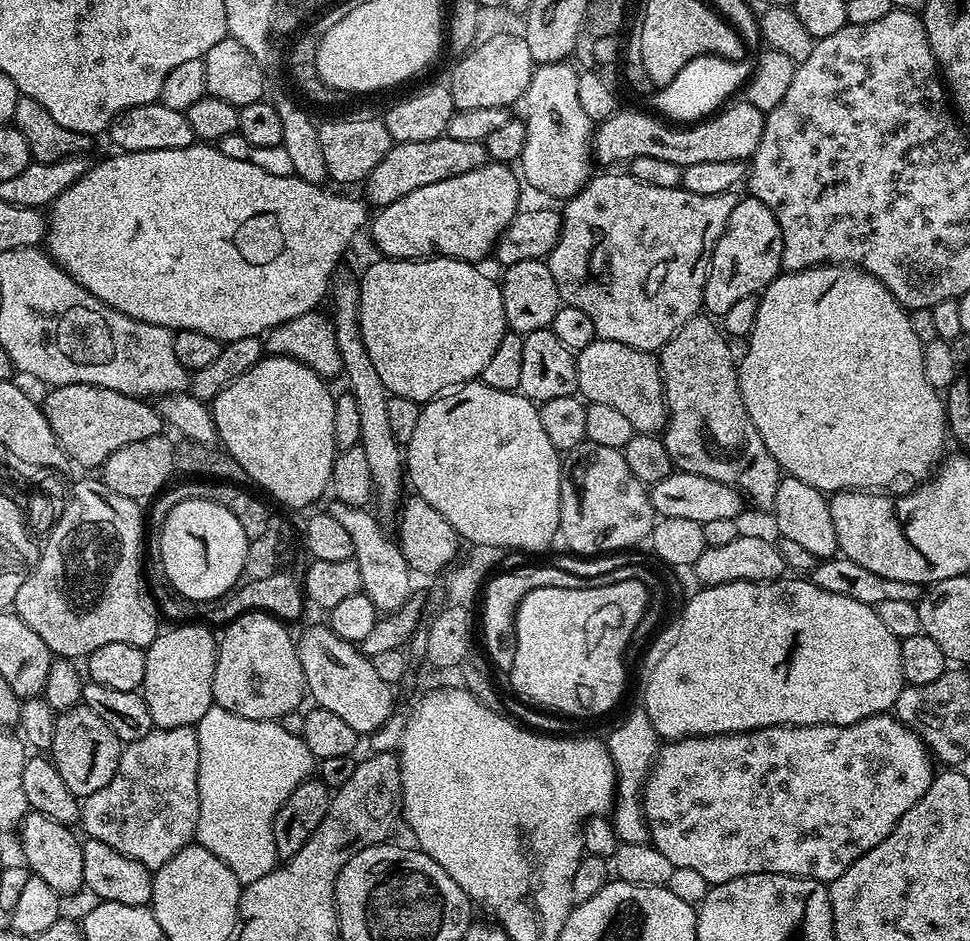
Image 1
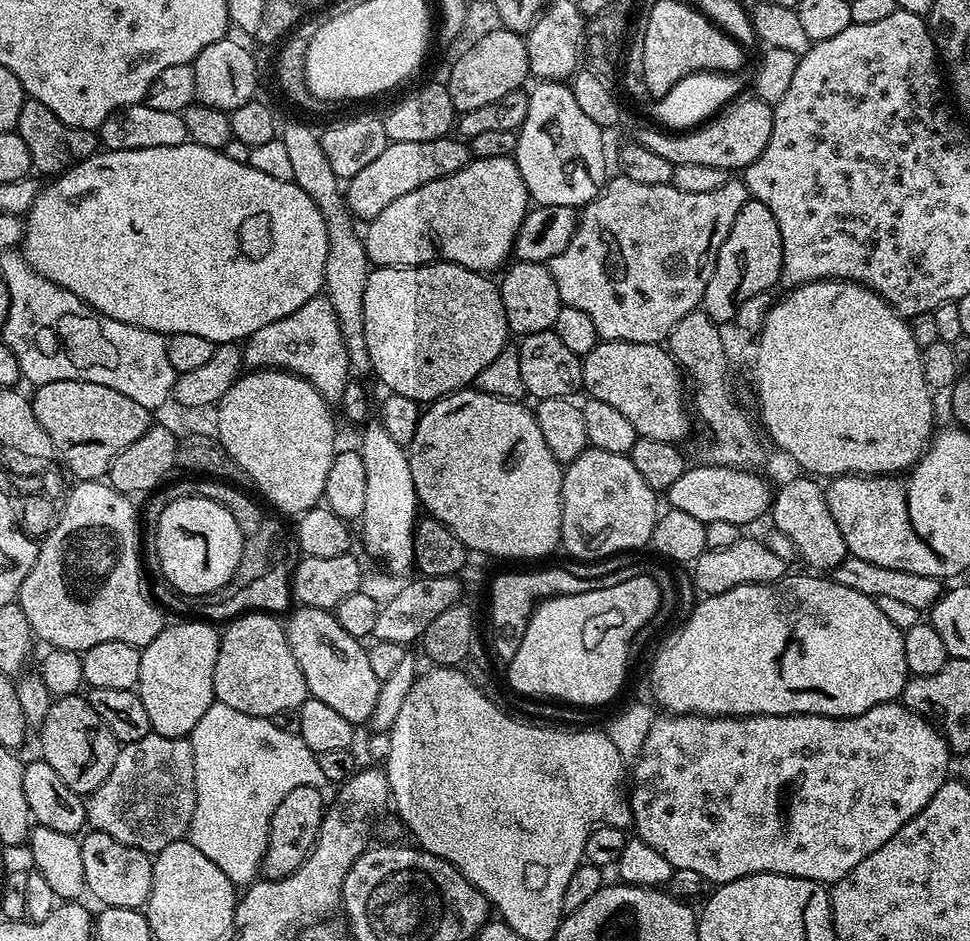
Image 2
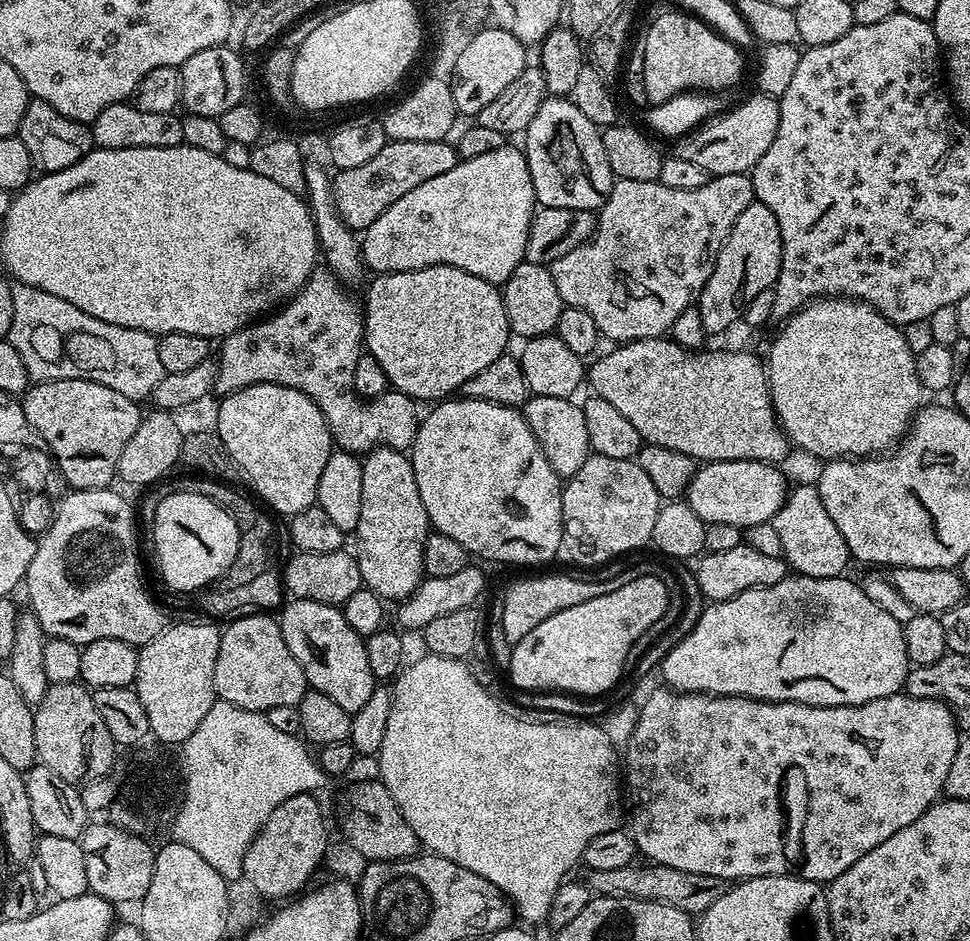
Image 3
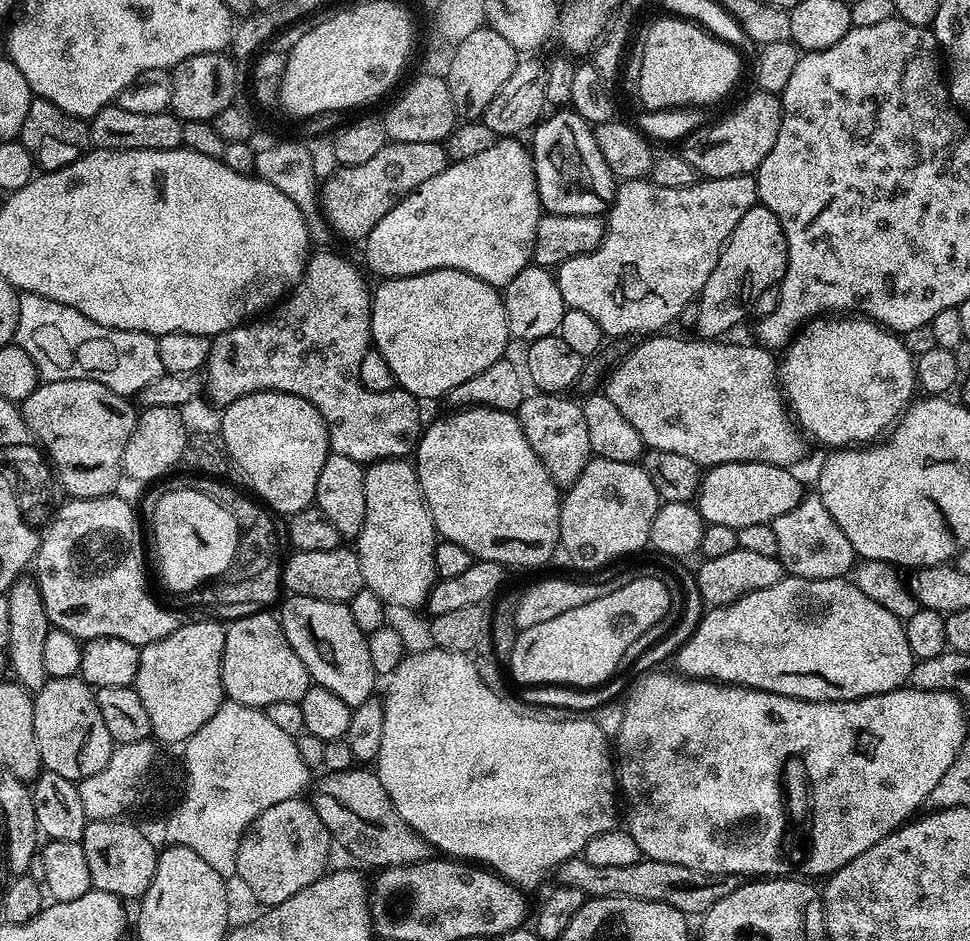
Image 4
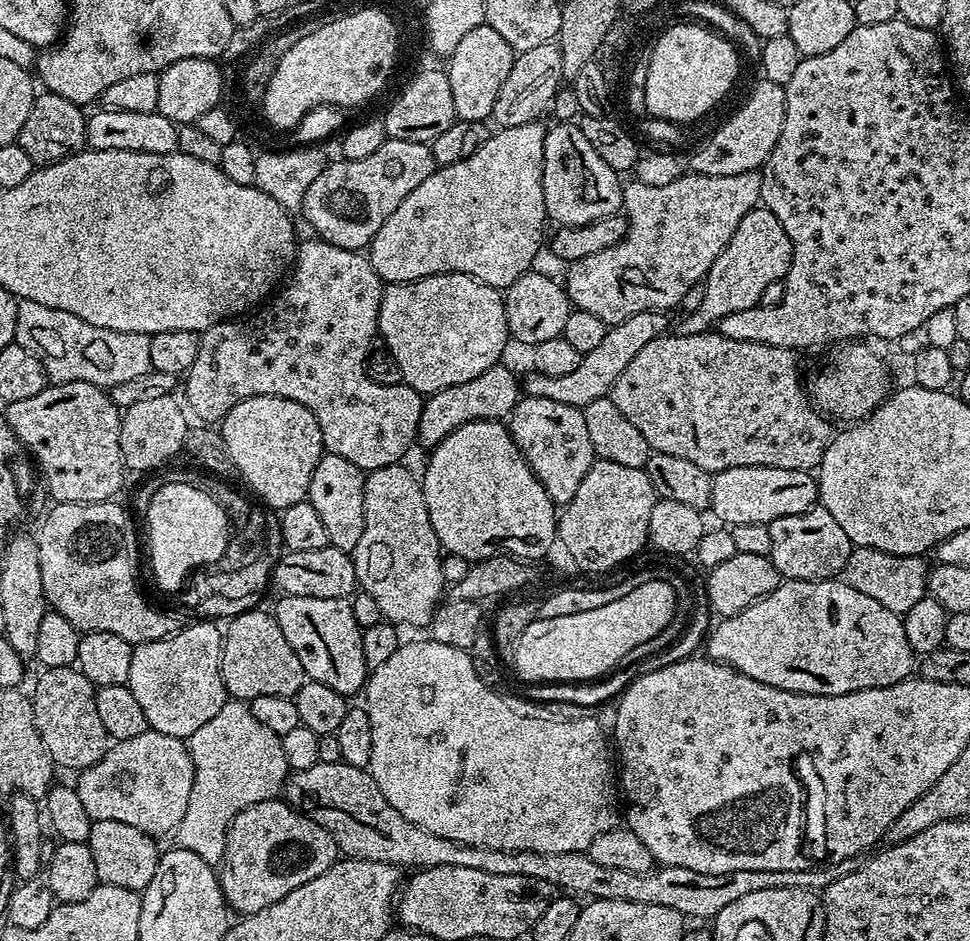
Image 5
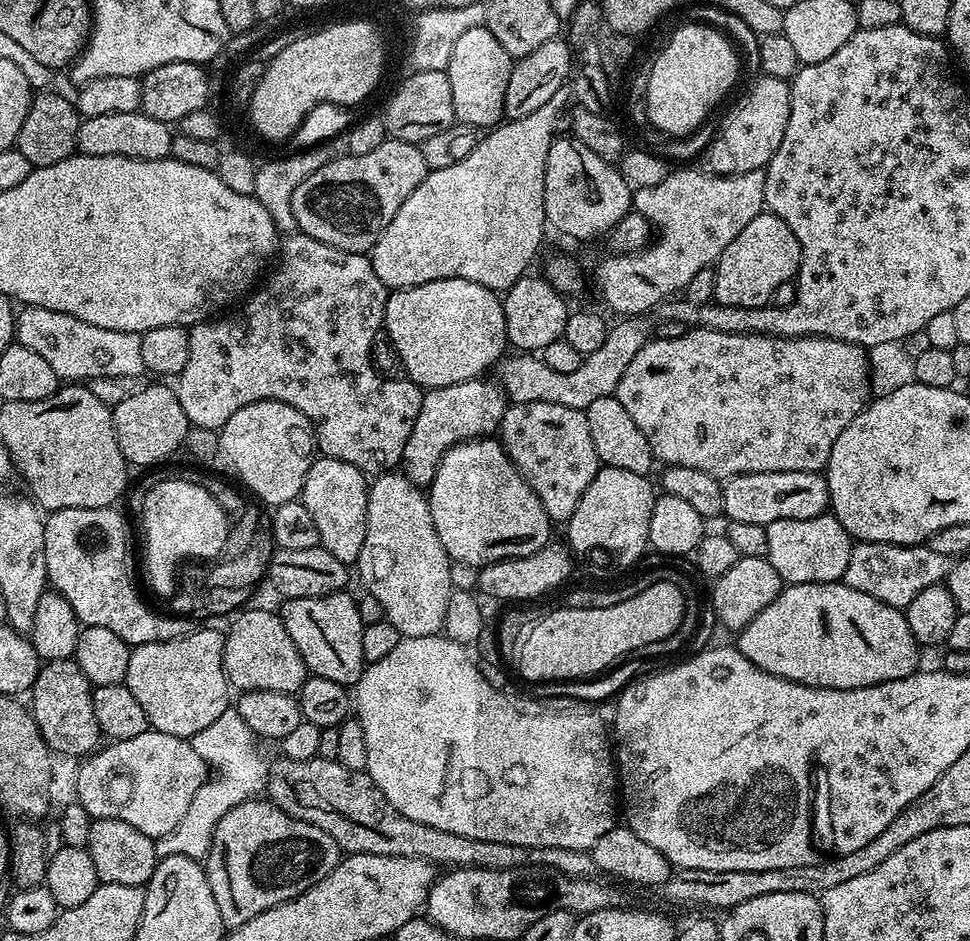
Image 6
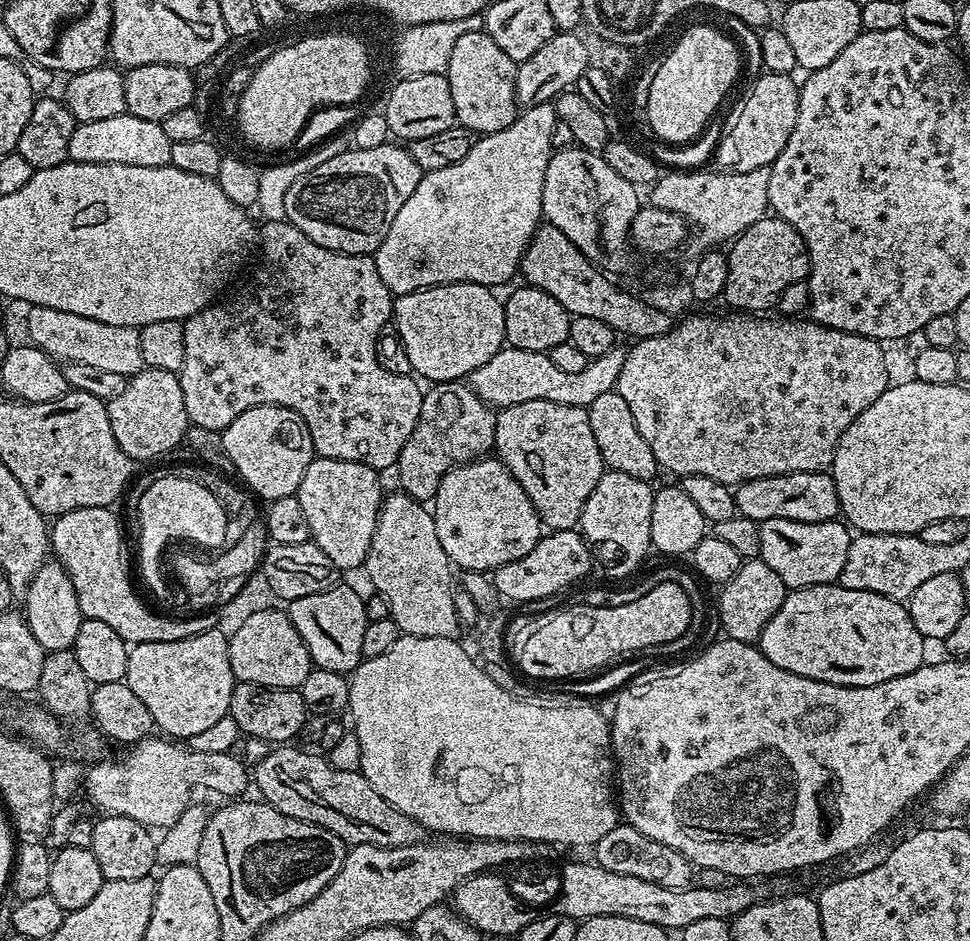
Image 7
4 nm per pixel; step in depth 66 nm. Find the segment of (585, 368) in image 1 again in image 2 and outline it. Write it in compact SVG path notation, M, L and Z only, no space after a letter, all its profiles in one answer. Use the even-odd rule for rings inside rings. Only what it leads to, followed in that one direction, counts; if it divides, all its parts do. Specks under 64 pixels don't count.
M601 340L594 346L594 350L590 350L590 354L582 358L582 363L583 391L588 392L591 399L614 406L614 410L621 412L634 425L637 436L675 445L681 443L680 439L688 432L688 416L690 420L690 412L686 407L686 384L667 347L660 344Z

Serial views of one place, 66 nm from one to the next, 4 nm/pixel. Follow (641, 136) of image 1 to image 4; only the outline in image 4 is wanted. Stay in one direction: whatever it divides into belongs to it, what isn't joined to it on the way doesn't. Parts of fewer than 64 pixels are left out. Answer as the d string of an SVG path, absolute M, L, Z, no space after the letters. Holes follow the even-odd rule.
M756 90L753 93L741 108L734 109L725 120L718 121L713 128L705 127L684 137L682 155L701 177L713 180L749 175L755 173L762 158L770 154L770 146L774 146L774 138L778 138L780 98L770 92Z

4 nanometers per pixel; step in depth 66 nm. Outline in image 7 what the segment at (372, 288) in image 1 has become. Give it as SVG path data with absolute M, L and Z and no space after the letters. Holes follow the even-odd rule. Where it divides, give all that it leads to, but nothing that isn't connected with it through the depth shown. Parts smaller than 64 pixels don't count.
M443 284L393 299L391 323L421 381L463 381L505 347L504 300L492 292L486 284Z

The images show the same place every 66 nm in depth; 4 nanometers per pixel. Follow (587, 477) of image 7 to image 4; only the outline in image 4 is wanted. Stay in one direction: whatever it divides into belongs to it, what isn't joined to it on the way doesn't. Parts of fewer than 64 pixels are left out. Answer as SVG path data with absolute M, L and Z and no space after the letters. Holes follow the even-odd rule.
M528 394L518 409L518 419L526 434L526 442L530 442L534 454L538 454L553 482L564 490L571 488L578 474L582 474L588 461L593 459L583 407L568 398L564 394Z

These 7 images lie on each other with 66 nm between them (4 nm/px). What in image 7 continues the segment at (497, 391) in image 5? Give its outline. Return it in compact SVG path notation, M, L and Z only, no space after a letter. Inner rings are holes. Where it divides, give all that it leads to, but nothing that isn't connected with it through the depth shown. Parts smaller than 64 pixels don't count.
M445 380L429 388L432 389L424 392L418 426L406 438L406 446L402 446L402 454L394 465L399 487L407 496L421 502L435 497L442 478L452 468L487 457L496 446L496 412L467 383Z

